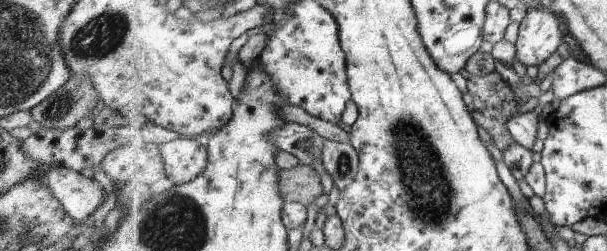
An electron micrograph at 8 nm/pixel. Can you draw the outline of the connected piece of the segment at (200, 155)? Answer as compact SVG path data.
M180 137L162 141L164 174L173 184L186 184L197 179L209 166L209 149L205 140Z

